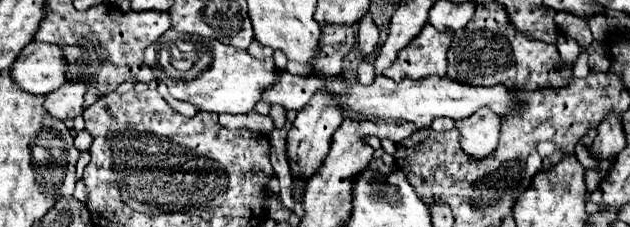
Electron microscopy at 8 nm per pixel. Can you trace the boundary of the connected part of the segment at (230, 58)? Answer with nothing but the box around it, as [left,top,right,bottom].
[163,39,275,113]

